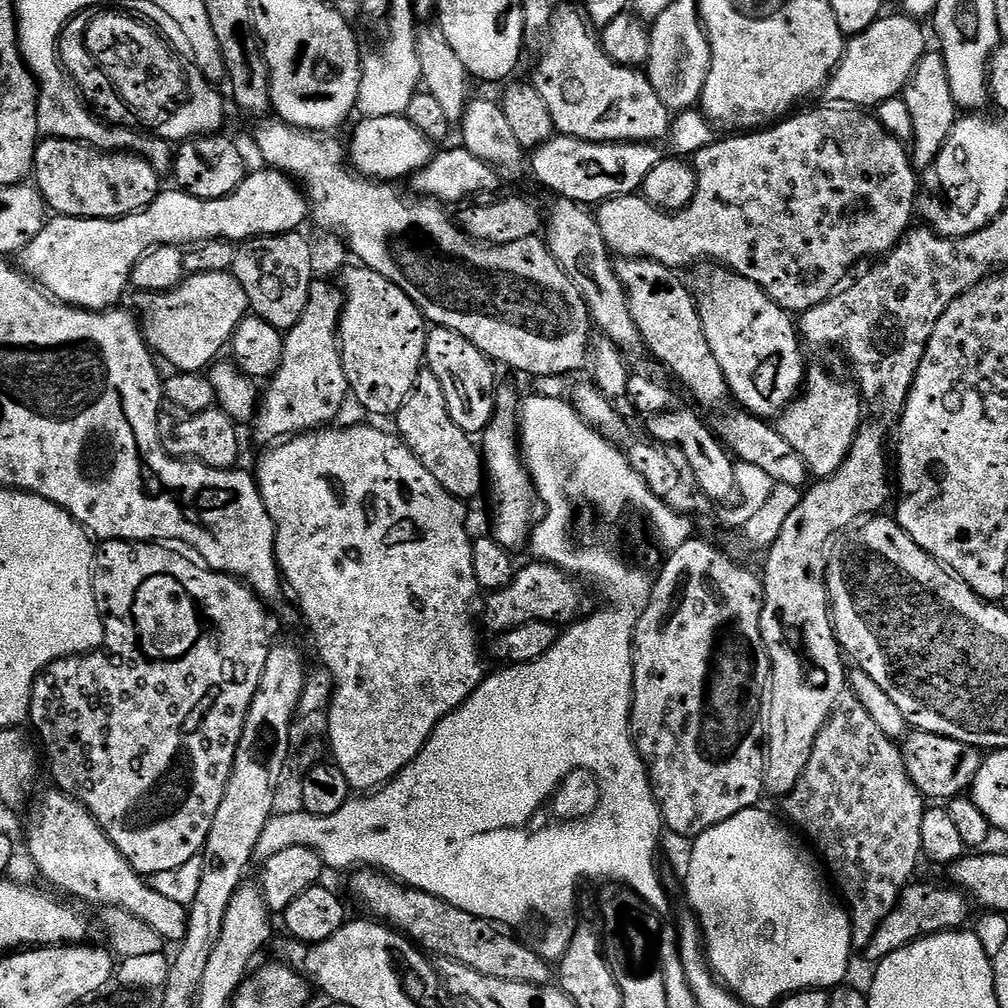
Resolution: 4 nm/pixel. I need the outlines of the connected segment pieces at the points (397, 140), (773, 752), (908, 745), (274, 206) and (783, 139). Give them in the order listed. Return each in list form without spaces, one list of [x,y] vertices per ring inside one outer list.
[[[407,115],[374,118],[369,116],[359,121],[356,134],[346,148],[346,156],[351,167],[359,175],[377,182],[400,182],[400,179],[411,177],[421,172],[432,161],[434,155],[433,141],[426,138],[409,122]]]
[[[868,422],[861,423],[850,446],[850,452],[846,454],[840,469],[833,476],[817,479],[816,485],[813,483],[801,495],[798,506],[790,510],[790,518],[786,518],[782,526],[782,534],[778,534],[772,547],[767,549],[765,556],[768,557],[764,560],[764,572],[762,571],[764,602],[760,605],[760,629],[768,661],[772,663],[770,691],[766,696],[764,758],[764,791],[769,797],[772,795],[783,798],[795,790],[796,784],[804,776],[806,762],[814,750],[818,734],[846,692],[846,672],[844,676],[846,660],[832,629],[828,588],[824,584],[823,577],[826,549],[829,547],[828,536],[834,535],[835,532],[843,533],[851,529],[861,518],[879,513],[883,509],[880,507],[888,500],[888,480],[890,484],[890,460],[889,457],[888,460],[884,457],[884,440],[874,425]]]
[[[919,730],[909,731],[903,737],[902,753],[910,782],[914,782],[921,796],[932,802],[947,802],[963,797],[971,789],[982,759],[981,749],[977,745],[963,744],[954,738]]]
[[[263,170],[264,172],[252,172],[249,171],[247,175],[245,175],[244,180],[242,183],[238,186],[238,190],[234,190],[227,196],[226,198],[214,198],[213,200],[203,200],[202,198],[194,198],[191,196],[188,192],[182,192],[179,190],[171,190],[172,192],[168,192],[168,190],[161,191],[159,196],[156,196],[154,198],[154,202],[150,205],[148,208],[143,208],[140,212],[135,212],[134,214],[130,214],[129,216],[123,216],[122,218],[118,218],[117,220],[83,220],[82,218],[70,218],[69,216],[57,216],[53,215],[51,219],[45,223],[44,228],[41,230],[41,232],[38,234],[38,238],[34,238],[34,242],[30,242],[30,246],[26,246],[23,250],[23,252],[19,253],[18,256],[18,264],[19,267],[22,269],[25,276],[28,277],[29,280],[35,282],[43,291],[47,292],[49,296],[52,297],[53,301],[62,303],[62,304],[69,304],[72,308],[85,308],[87,312],[106,312],[112,309],[115,309],[117,307],[116,304],[119,302],[120,299],[124,296],[124,291],[129,291],[131,282],[132,282],[132,271],[134,270],[134,266],[138,266],[138,262],[141,260],[141,258],[144,257],[144,255],[148,252],[151,252],[154,248],[179,248],[181,250],[187,249],[189,246],[199,246],[202,244],[209,244],[212,240],[231,240],[233,242],[243,242],[245,240],[256,240],[260,236],[277,236],[278,234],[286,234],[287,232],[299,232],[301,229],[303,229],[305,226],[304,223],[309,223],[310,220],[310,205],[308,203],[307,196],[304,195],[301,187],[299,184],[296,183],[295,180],[292,179],[291,176],[278,172],[275,170]]]
[[[848,106],[828,107],[832,108],[816,108],[813,112],[797,111],[763,130],[729,135],[732,136],[729,140],[713,139],[710,146],[694,153],[696,196],[681,212],[664,212],[660,208],[655,208],[640,194],[605,200],[595,209],[594,215],[598,222],[598,230],[602,230],[602,238],[606,238],[609,252],[616,258],[653,260],[673,270],[688,267],[691,269],[697,262],[704,261],[723,264],[739,276],[744,276],[750,282],[757,284],[778,307],[786,309],[790,314],[803,314],[814,306],[826,302],[831,296],[835,296],[841,285],[849,279],[848,271],[855,264],[868,259],[871,261],[891,252],[904,239],[905,232],[913,227],[912,211],[916,208],[916,176],[918,176],[917,169],[910,163],[909,149],[901,140],[888,133],[875,115],[864,110],[853,110]]]

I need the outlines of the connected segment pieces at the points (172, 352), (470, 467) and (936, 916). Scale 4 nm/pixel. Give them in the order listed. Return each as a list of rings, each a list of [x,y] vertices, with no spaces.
[[[229,272],[185,277],[180,285],[169,292],[139,292],[133,295],[135,311],[149,349],[159,354],[179,372],[205,371],[219,356],[222,348],[229,345],[234,330],[250,312],[246,290],[236,276]]]
[[[421,371],[410,398],[406,398],[404,405],[396,411],[394,423],[400,439],[412,451],[414,458],[430,470],[430,475],[438,481],[442,490],[465,502],[471,502],[479,492],[481,495],[485,491],[486,473],[481,449],[477,441],[475,444],[472,441],[475,439],[463,432],[454,418],[450,418],[450,406],[446,406],[442,382],[438,382],[432,372]]]
[[[913,882],[900,891],[896,908],[886,914],[882,926],[874,930],[874,938],[870,938],[867,948],[863,949],[862,956],[871,962],[884,960],[890,954],[910,946],[921,936],[933,936],[939,932],[955,932],[963,929],[968,920],[970,901],[959,888],[947,886],[939,888],[936,884],[919,884]]]

